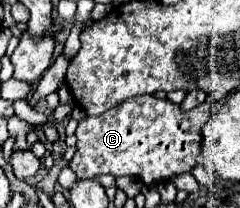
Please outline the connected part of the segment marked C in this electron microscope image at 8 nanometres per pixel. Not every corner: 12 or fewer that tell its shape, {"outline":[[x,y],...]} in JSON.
{"outline":[[134,96],[76,128],[78,178],[192,172],[208,102]]}

